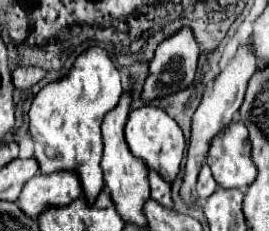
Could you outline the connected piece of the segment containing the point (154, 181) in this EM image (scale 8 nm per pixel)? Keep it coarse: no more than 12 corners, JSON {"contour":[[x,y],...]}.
{"contour":[[154,169],[148,171],[150,197],[172,207],[170,183]]}

